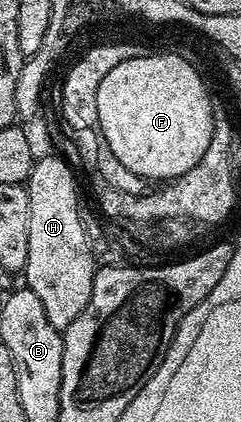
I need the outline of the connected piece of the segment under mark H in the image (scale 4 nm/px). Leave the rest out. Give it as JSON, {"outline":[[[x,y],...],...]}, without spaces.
{"outline":[[[29,198],[29,252],[25,271],[26,289],[37,294],[49,324],[66,330],[89,304],[97,265],[90,255],[90,244],[78,216],[80,198]]]}

